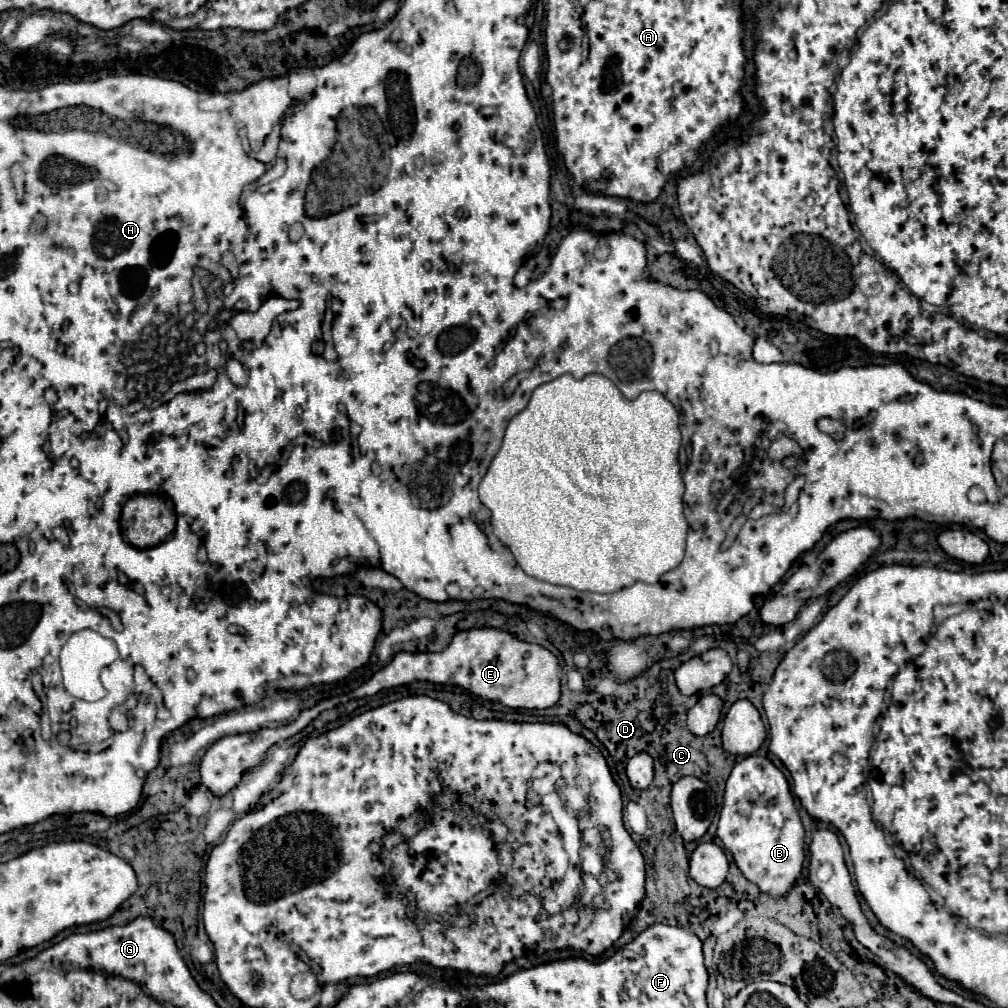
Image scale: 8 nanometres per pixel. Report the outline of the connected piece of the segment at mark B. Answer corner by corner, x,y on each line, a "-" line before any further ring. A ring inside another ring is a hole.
747,756
745,760
741,760
739,764
735,764
735,768
731,770
727,784
725,784
725,800
719,816
719,828
717,828
717,836
723,840
725,850
731,852
737,868
743,872
743,876
757,884
761,892
769,894
771,898
785,898
787,892
797,884
799,876
801,876
801,868
803,868
803,860
805,860
805,830
801,824
801,818
795,810
795,802
789,790
789,782
783,776
783,772
779,768
775,768
775,764
769,758
761,756

